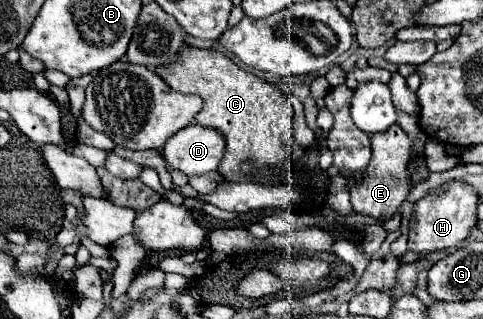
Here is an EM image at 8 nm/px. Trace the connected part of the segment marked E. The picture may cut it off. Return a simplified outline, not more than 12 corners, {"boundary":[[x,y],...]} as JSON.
{"boundary":[[398,124],[370,136],[350,186],[364,216],[394,216],[410,194],[412,140]]}

